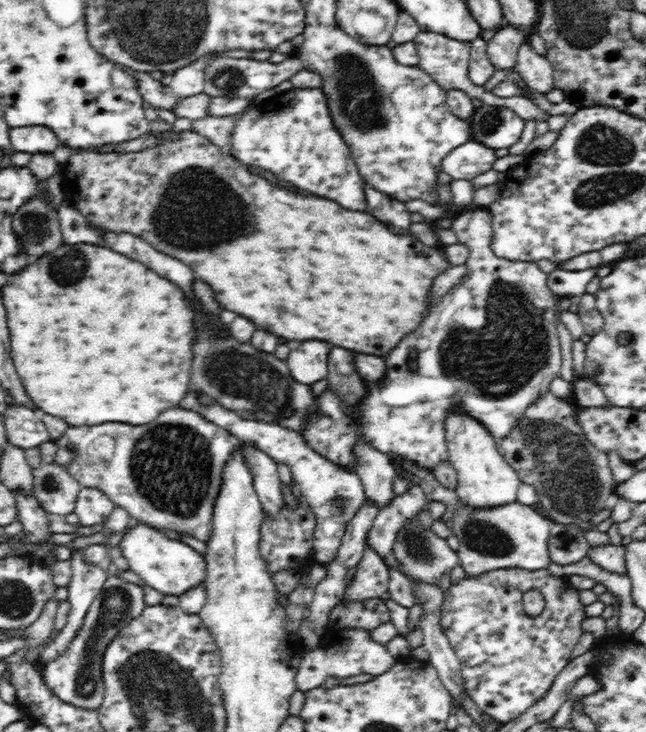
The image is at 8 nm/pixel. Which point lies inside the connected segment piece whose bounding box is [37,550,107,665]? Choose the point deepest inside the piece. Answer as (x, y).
(87, 580)

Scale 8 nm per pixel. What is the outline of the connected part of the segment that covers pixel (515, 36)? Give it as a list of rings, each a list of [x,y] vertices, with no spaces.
[[[505,24],[487,42],[487,55],[497,70],[506,70],[517,64],[517,52],[528,40],[524,29]]]

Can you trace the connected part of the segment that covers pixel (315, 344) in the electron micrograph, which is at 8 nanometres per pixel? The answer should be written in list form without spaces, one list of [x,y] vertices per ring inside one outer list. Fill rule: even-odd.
[[[322,340],[302,342],[288,356],[291,378],[304,385],[312,385],[326,379],[329,371],[328,354],[330,348]]]

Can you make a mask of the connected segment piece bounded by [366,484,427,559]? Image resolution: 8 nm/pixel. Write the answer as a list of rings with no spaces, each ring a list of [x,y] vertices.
[[[416,484],[410,485],[401,495],[396,495],[387,505],[379,509],[368,532],[366,544],[370,545],[380,558],[391,557],[398,533],[413,520],[412,518],[418,516],[426,500],[424,490]]]

